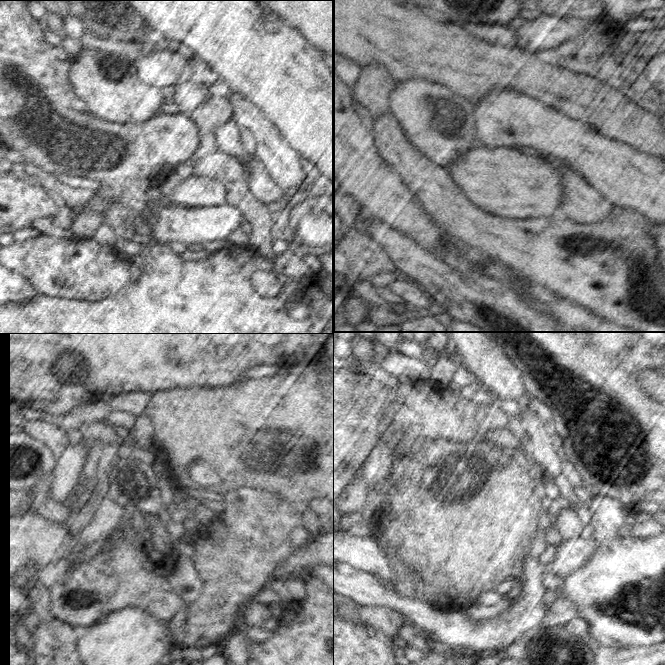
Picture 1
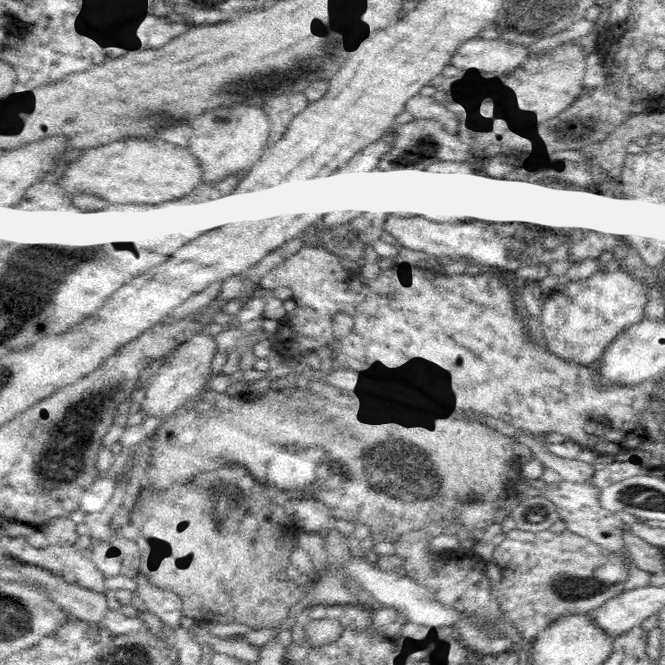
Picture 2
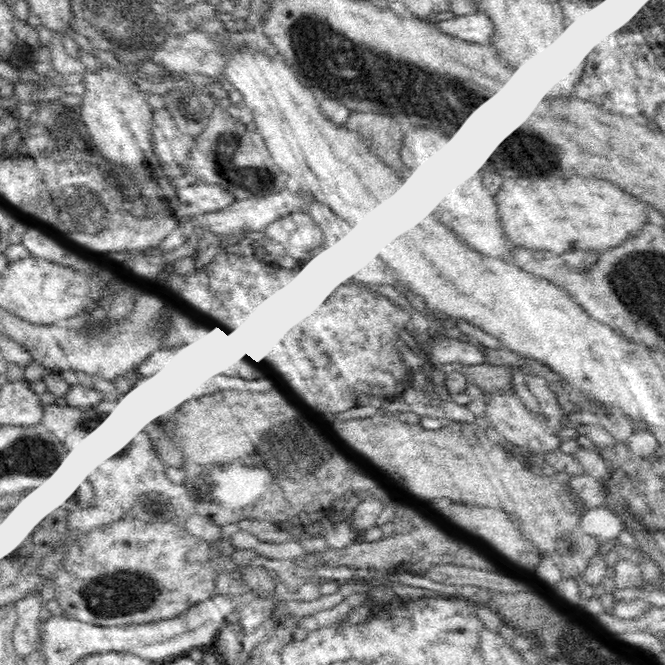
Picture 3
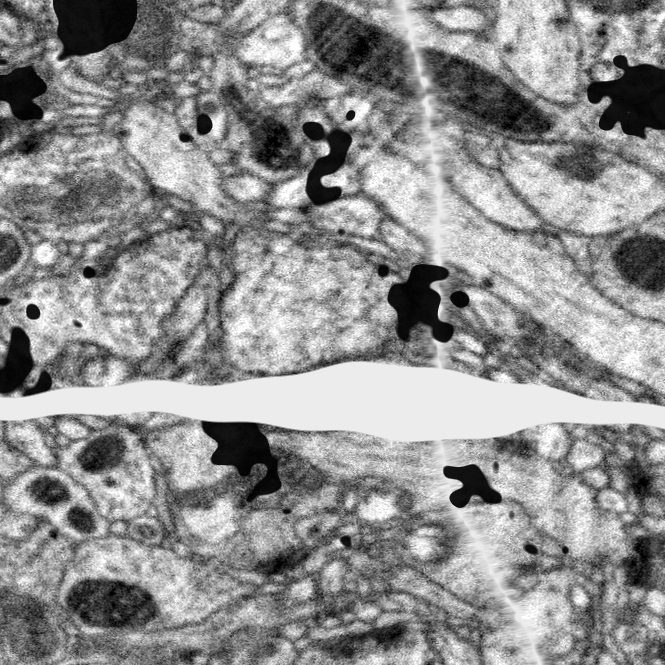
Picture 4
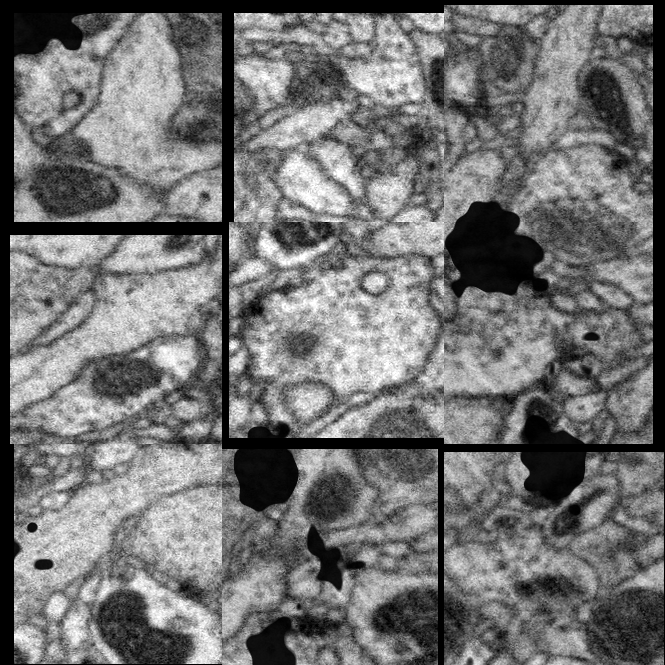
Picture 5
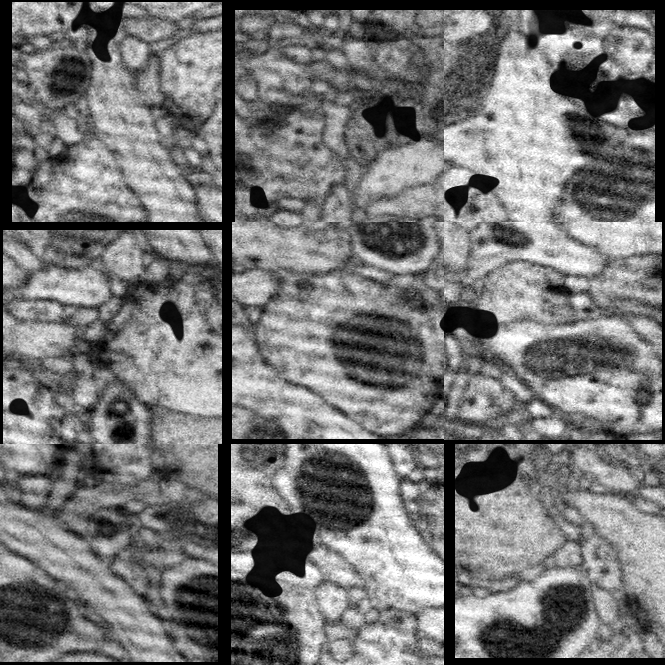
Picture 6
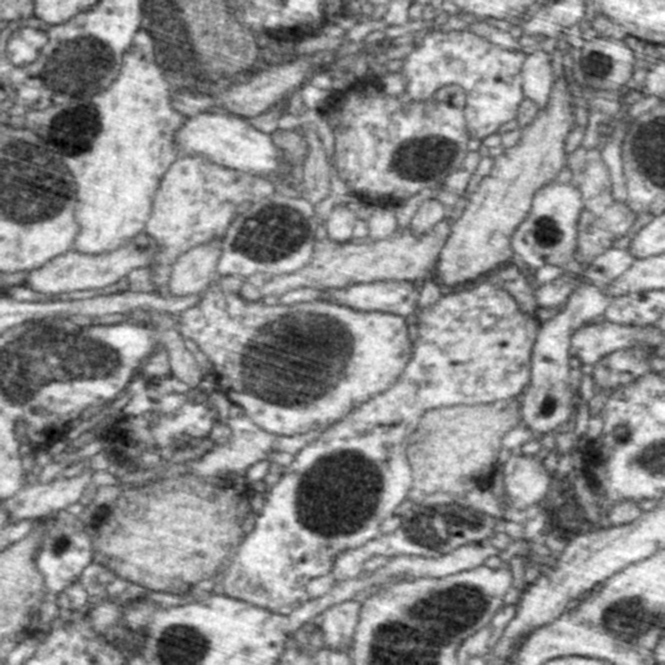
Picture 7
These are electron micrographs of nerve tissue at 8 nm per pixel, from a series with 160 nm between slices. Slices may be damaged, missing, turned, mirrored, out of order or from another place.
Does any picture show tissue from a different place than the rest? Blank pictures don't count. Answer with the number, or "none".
none

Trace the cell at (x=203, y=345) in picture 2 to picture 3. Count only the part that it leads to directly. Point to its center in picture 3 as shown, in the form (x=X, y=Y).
(x=506, y=411)

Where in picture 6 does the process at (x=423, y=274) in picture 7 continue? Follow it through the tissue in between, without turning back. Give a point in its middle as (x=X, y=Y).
(x=251, y=237)

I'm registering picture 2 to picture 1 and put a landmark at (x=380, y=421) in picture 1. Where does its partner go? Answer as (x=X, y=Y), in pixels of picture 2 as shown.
(x=305, y=430)

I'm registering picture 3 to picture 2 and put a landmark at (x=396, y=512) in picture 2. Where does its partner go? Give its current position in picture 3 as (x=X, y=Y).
(x=297, y=489)

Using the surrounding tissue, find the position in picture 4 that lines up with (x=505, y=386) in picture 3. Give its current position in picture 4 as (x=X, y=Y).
(x=501, y=333)

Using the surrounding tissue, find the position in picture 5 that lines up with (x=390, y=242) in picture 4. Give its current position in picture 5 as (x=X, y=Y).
(x=283, y=255)

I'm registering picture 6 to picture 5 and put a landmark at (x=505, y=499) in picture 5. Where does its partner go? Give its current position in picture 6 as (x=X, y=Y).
(x=154, y=487)

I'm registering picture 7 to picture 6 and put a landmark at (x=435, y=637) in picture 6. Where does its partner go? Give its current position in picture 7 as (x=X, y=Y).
(x=238, y=637)

